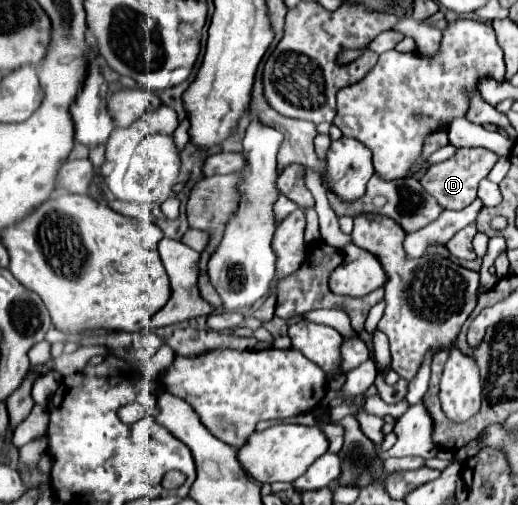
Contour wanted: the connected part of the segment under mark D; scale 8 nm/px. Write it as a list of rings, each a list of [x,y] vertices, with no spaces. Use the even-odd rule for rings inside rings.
[[[460,148],[450,160],[442,164],[434,164],[426,174],[420,178],[422,186],[448,210],[462,210],[474,198],[478,190],[478,182],[492,170],[498,156],[486,148]]]

